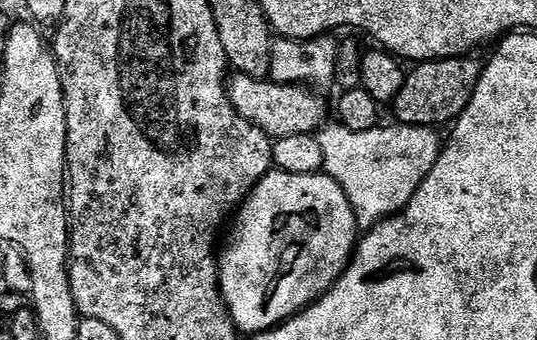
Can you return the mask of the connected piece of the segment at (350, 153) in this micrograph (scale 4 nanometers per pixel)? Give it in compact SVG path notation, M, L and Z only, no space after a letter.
M338 121L331 122L318 132L321 153L325 157L323 171L330 179L337 181L345 197L349 197L349 205L355 214L356 224L360 228L370 229L390 215L400 214L437 161L441 150L440 132L434 127L410 127L397 122L392 122L391 127L380 125L368 131L354 131Z

